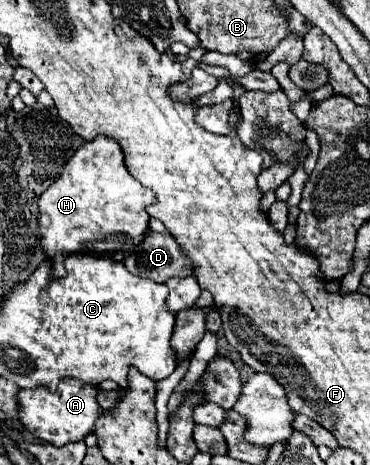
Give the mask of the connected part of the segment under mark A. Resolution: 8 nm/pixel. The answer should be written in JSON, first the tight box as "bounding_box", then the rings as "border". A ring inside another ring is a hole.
{"bounding_box":[20,379,104,447],"border":[[[62,379],[56,391],[48,391],[46,387],[22,389],[20,391],[20,421],[38,439],[56,447],[70,441],[82,441],[88,433],[92,433],[96,419],[104,413],[104,409],[96,401],[96,395],[98,395],[98,387],[80,383],[76,379]]]}

